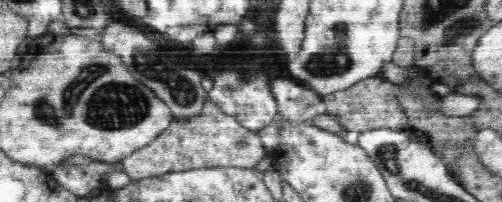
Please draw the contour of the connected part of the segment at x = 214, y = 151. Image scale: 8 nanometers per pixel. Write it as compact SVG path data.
M207 99L202 107L202 113L192 117L174 117L173 123L164 133L128 155L120 163L133 183L148 177L161 176L166 172L190 169L216 167L256 169L260 161L269 156L255 131L240 125L235 117L224 113L220 107Z

